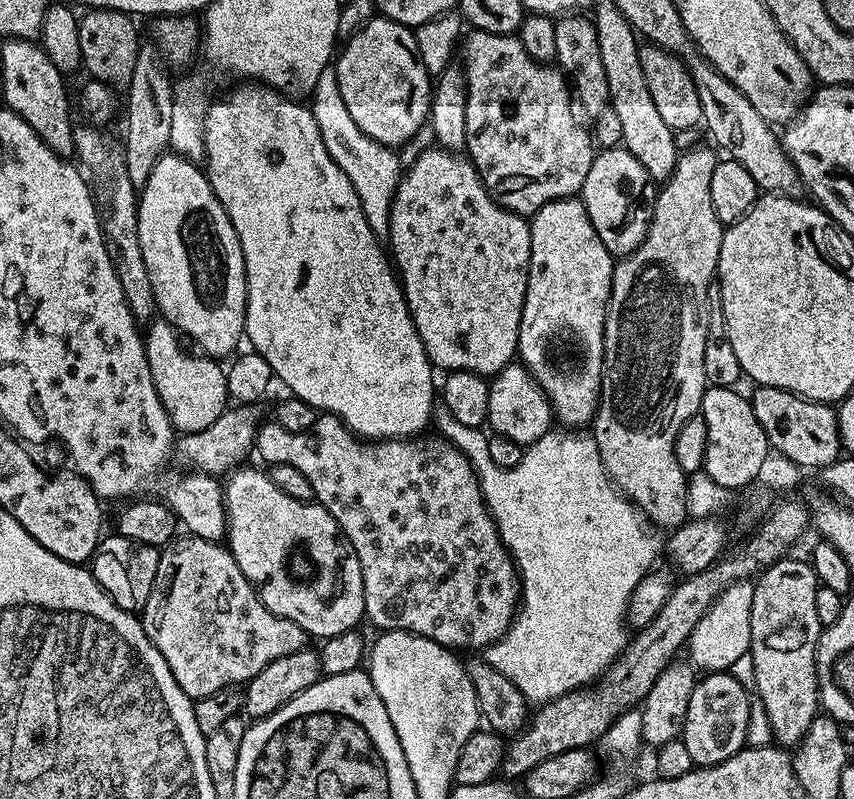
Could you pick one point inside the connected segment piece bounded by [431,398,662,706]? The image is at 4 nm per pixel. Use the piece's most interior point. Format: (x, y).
(581, 548)

